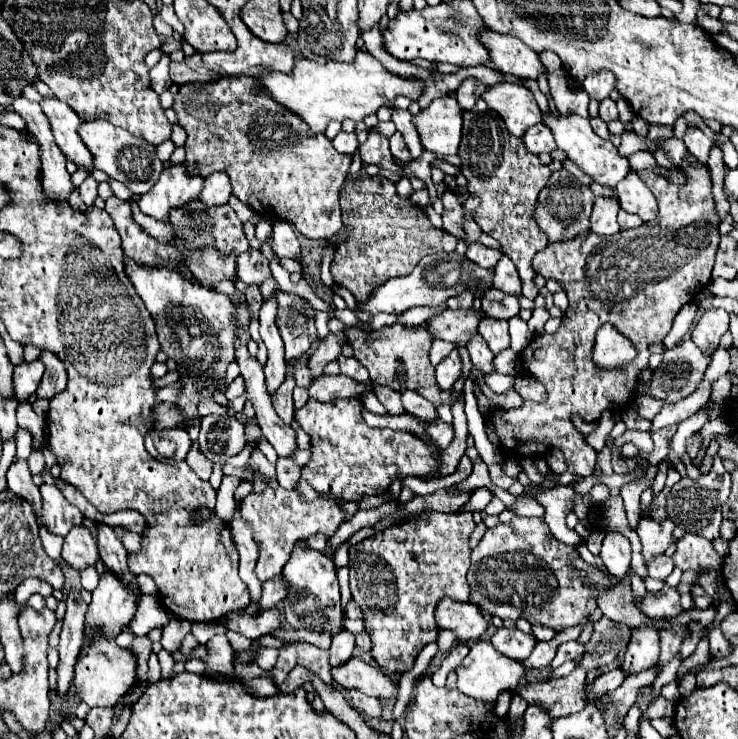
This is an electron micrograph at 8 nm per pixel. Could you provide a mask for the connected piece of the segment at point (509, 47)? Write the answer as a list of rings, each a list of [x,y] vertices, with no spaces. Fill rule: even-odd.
[[[495,31],[481,33],[481,39],[489,49],[493,63],[503,73],[511,73],[511,75],[517,75],[523,79],[535,79],[535,81],[541,75],[549,75],[539,55],[535,51],[529,51],[529,47],[519,39],[511,35],[501,35]]]

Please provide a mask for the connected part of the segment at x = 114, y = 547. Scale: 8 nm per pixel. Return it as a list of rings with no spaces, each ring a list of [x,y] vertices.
[[[103,521],[95,523],[95,531],[97,531],[99,553],[101,553],[101,559],[107,565],[107,569],[111,569],[113,573],[117,573],[123,581],[127,581],[127,585],[131,589],[135,589],[139,593],[135,575],[127,567],[127,551],[123,547],[123,543],[115,537],[113,529],[107,523],[103,523]]]

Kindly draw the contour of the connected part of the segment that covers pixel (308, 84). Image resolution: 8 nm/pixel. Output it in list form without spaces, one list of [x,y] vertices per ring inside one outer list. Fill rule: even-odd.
[[[357,51],[353,63],[317,63],[309,59],[297,59],[293,73],[265,73],[259,77],[259,83],[281,105],[303,117],[313,131],[325,131],[329,121],[361,121],[365,119],[365,115],[377,113],[379,107],[393,103],[399,95],[417,101],[425,85],[421,83],[421,79],[405,79],[393,75],[391,71],[381,67],[381,63],[373,55],[369,55],[369,51]]]

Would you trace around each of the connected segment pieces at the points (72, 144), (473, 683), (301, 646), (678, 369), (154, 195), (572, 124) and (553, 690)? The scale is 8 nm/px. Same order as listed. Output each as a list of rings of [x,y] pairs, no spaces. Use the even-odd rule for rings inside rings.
[[[43,97],[39,105],[41,105],[43,113],[47,115],[55,143],[61,147],[65,157],[69,157],[77,165],[87,167],[91,173],[93,171],[91,153],[85,147],[85,143],[81,143],[81,137],[77,135],[77,127],[81,125],[79,115],[67,103],[61,103],[55,97]]]
[[[477,641],[471,647],[469,655],[463,659],[463,663],[455,671],[457,671],[457,687],[461,693],[465,693],[467,697],[473,697],[477,701],[483,701],[483,703],[495,703],[503,691],[517,693],[519,681],[525,679],[527,675],[531,675],[533,669],[525,667],[521,661],[499,655],[489,641]]]
[[[291,641],[279,647],[279,657],[275,669],[267,671],[273,683],[281,685],[289,674],[293,665],[303,665],[317,674],[327,685],[333,683],[331,667],[329,667],[329,651],[319,649],[305,641]]]
[[[683,339],[675,349],[663,355],[661,365],[653,371],[649,395],[667,403],[677,403],[689,397],[703,379],[711,355],[697,349],[691,339]]]
[[[185,163],[173,165],[171,169],[165,169],[161,173],[153,191],[139,197],[137,205],[145,215],[157,221],[165,221],[171,207],[181,207],[187,201],[199,197],[201,183],[205,183],[203,177],[185,175]]]
[[[553,115],[545,117],[543,123],[553,131],[555,135],[555,143],[561,151],[567,153],[567,157],[583,171],[587,173],[589,177],[593,177],[593,181],[597,181],[599,185],[603,187],[615,187],[619,179],[623,179],[629,171],[631,171],[631,165],[629,165],[629,159],[623,157],[617,147],[607,141],[607,139],[601,139],[589,125],[589,119],[583,119],[579,115],[569,115],[569,117],[559,117],[555,119]]]
[[[577,667],[567,677],[549,679],[545,683],[525,681],[519,687],[519,695],[527,701],[527,705],[541,707],[553,719],[571,715],[585,707],[585,699],[583,699],[585,675],[587,671],[583,667]]]

